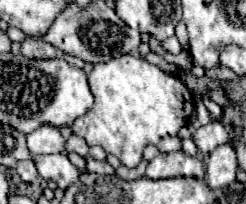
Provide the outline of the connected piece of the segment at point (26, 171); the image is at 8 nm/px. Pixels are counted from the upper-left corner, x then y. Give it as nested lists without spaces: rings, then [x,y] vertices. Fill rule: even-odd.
[[[20,160],[18,162],[18,174],[24,182],[32,182],[38,178],[38,172],[36,172],[36,166],[32,160]]]

